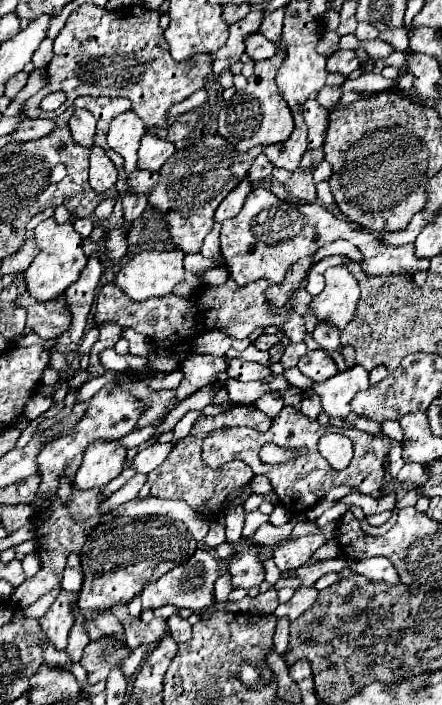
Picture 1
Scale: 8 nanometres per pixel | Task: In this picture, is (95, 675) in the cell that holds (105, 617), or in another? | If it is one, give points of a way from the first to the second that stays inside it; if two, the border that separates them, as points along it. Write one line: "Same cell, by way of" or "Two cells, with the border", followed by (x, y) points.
Two cells, with the border (91, 641), (97, 642), (101, 639), (109, 638), (116, 639), (119, 643), (127, 644)

